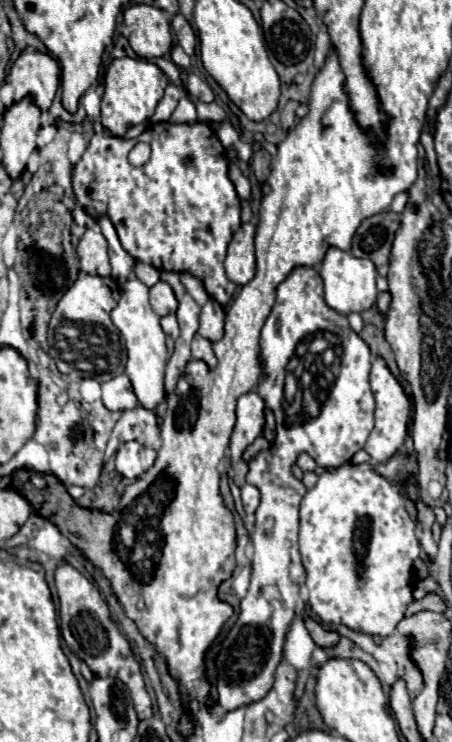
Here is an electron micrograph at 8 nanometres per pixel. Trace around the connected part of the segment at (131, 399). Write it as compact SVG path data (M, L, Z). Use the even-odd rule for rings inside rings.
M118 375L108 383L102 383L102 403L110 411L126 411L138 405L138 397L126 375Z

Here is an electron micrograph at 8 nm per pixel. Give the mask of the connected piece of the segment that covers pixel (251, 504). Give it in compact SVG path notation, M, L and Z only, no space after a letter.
M244 485L242 487L242 503L244 503L244 509L246 513L254 513L258 503L260 503L260 491L254 487L254 485Z

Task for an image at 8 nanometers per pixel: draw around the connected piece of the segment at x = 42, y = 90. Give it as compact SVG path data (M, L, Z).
M26 49L24 53L20 53L20 57L14 61L14 65L10 69L10 83L14 87L14 101L22 101L24 97L32 97L40 111L48 111L52 105L52 99L56 95L58 83L60 83L60 67L50 55Z

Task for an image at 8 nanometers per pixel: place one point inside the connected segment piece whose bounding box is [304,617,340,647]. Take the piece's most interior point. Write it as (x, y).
(321, 636)

